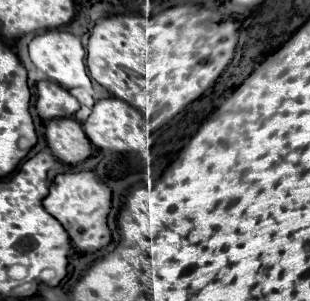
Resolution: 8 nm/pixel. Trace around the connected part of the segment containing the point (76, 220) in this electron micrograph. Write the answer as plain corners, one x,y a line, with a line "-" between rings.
82,170
72,174
58,174
50,184
50,194
44,198
44,208
66,228
74,246
80,252
96,252
112,242
106,216
110,212
112,190
94,170

